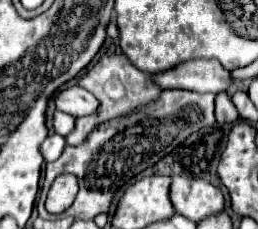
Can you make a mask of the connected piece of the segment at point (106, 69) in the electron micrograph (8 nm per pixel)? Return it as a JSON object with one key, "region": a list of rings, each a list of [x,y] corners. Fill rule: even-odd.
{"region":[[[103,55],[93,67],[89,67],[85,71],[85,75],[81,73],[77,77],[77,83],[87,89],[93,91],[93,95],[99,99],[99,109],[91,115],[91,117],[77,117],[75,119],[75,129],[67,135],[67,143],[69,145],[79,145],[87,139],[87,133],[91,133],[99,123],[111,119],[111,117],[119,117],[119,115],[127,115],[143,105],[147,105],[149,101],[153,101],[161,89],[151,81],[151,75],[135,69],[131,65],[131,61],[125,55]]]}

